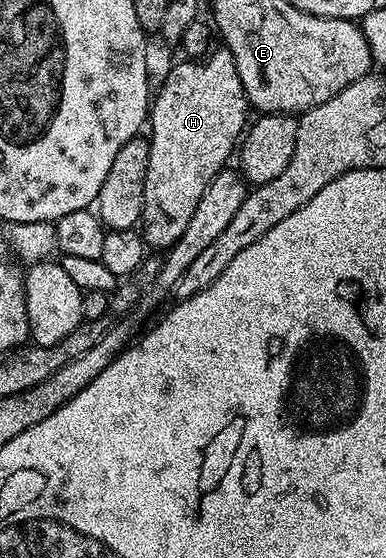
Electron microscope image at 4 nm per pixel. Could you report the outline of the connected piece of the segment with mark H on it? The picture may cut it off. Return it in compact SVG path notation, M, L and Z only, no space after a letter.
M217 49L200 60L181 60L178 66L170 68L169 75L161 82L161 87L158 90L156 87L155 97L151 102L153 134L148 135L149 163L143 188L143 212L139 223L144 240L150 247L168 248L175 244L175 240L179 240L179 236L183 236L187 229L187 220L191 220L199 200L203 200L203 192L209 186L210 180L220 170L226 169L228 162L225 161L232 154L234 157L235 147L246 129L245 117L251 114L251 107L239 80L235 60L229 50Z

